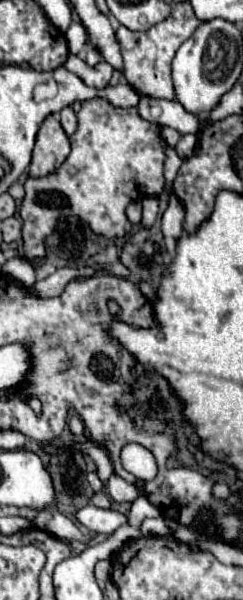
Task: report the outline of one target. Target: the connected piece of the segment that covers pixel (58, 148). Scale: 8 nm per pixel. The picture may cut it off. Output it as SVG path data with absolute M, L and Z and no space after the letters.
M48 116L36 136L32 164L28 168L30 178L44 178L54 174L70 154L70 140L62 130L56 116Z

